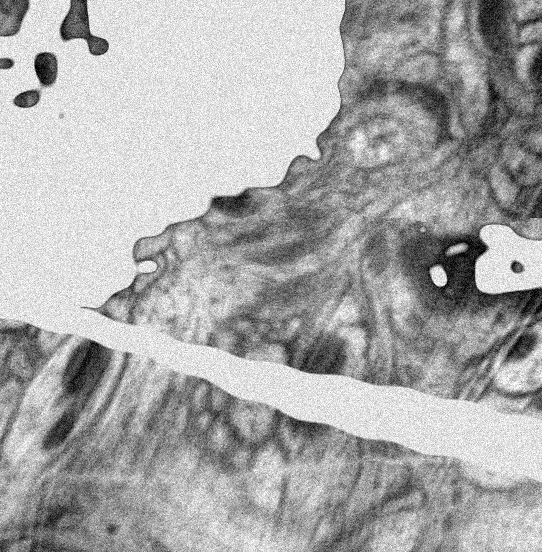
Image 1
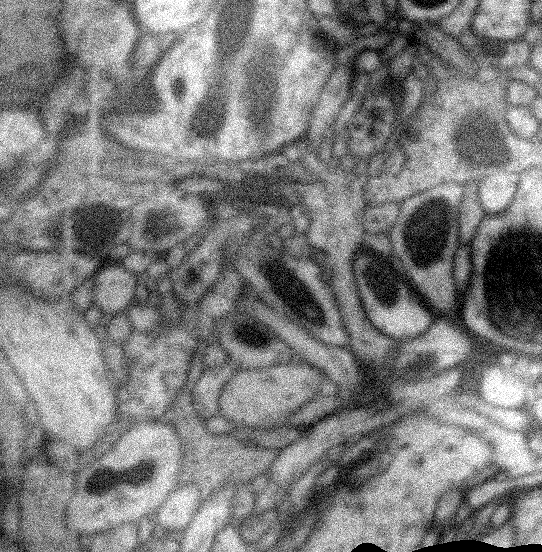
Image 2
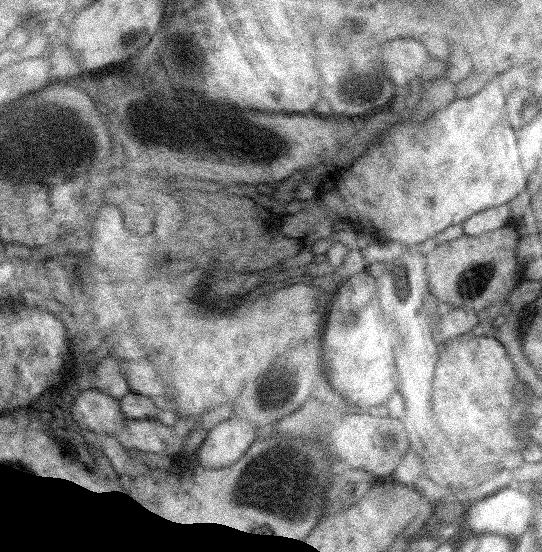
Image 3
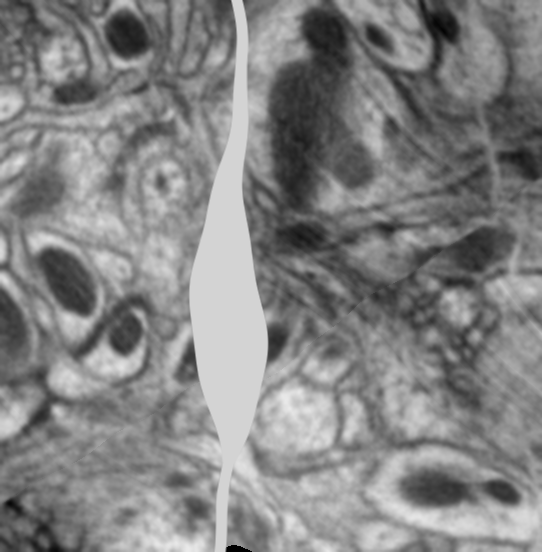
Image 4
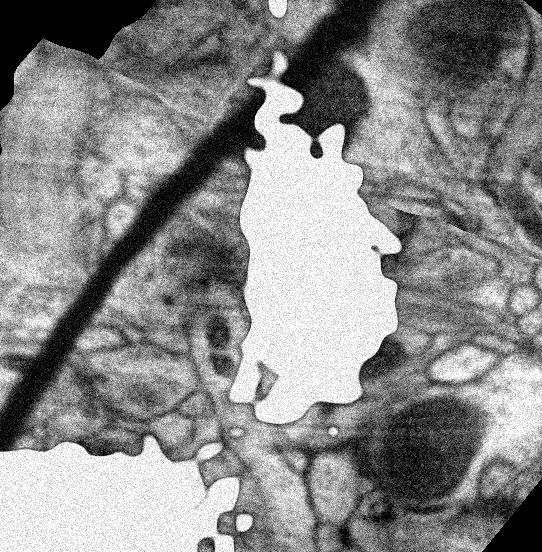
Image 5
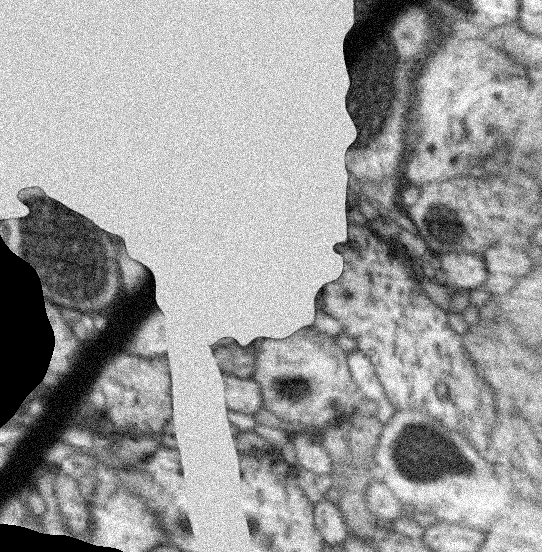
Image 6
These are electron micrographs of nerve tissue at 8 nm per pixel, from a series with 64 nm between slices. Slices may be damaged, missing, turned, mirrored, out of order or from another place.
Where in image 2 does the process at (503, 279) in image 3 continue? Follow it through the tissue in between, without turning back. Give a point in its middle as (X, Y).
(261, 399)

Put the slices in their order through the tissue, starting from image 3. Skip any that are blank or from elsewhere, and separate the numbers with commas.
3, 6, 5, 1, 4, 2

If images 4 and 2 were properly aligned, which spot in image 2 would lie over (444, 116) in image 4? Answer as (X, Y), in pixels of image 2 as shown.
(129, 72)

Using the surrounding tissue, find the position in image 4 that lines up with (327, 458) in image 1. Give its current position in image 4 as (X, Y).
(515, 230)

